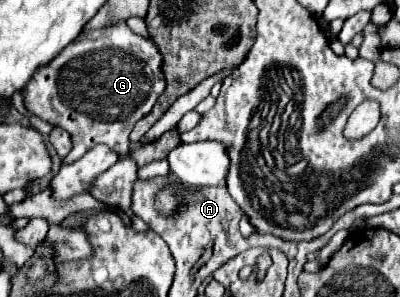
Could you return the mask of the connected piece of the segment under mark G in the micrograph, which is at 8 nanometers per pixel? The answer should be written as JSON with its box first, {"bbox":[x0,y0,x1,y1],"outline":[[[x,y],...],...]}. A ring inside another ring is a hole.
{"bbox":[23,24,165,164],"outline":[[[127,24],[91,30],[71,42],[51,64],[35,72],[23,90],[25,106],[49,124],[59,124],[71,134],[73,150],[63,158],[71,164],[97,144],[107,144],[119,156],[129,154],[129,132],[151,112],[157,98],[165,92],[163,56],[153,42],[135,34]],[[91,112],[109,112],[103,116]],[[111,114],[123,114],[113,118]]]}

